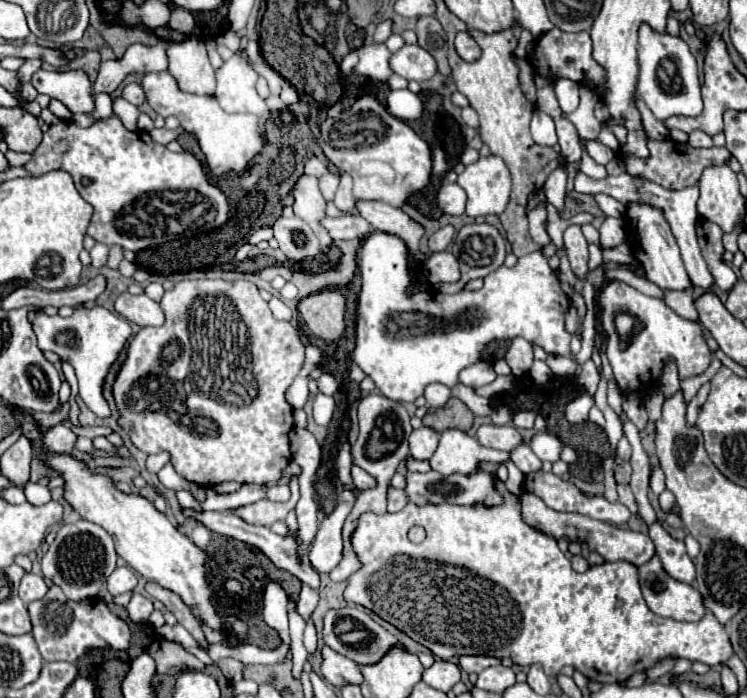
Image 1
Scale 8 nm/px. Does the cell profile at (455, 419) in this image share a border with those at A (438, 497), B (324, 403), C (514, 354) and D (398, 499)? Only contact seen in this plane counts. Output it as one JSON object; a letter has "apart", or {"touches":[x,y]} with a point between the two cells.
{"A":"apart","B":"apart","C":"apart","D":"apart"}

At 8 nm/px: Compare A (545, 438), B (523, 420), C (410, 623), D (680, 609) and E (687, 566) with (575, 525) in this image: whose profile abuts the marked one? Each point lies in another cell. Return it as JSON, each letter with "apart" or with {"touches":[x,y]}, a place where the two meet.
{"A":"apart","B":"apart","C":{"touches":[531,526]},"D":{"touches":[647,561]},"E":{"touches":[653,543]}}

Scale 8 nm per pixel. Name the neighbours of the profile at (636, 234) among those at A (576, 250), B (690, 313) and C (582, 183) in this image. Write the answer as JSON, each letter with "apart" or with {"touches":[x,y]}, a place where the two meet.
{"A":"apart","B":{"touches":[679,289]},"C":{"touches":[633,200]}}

